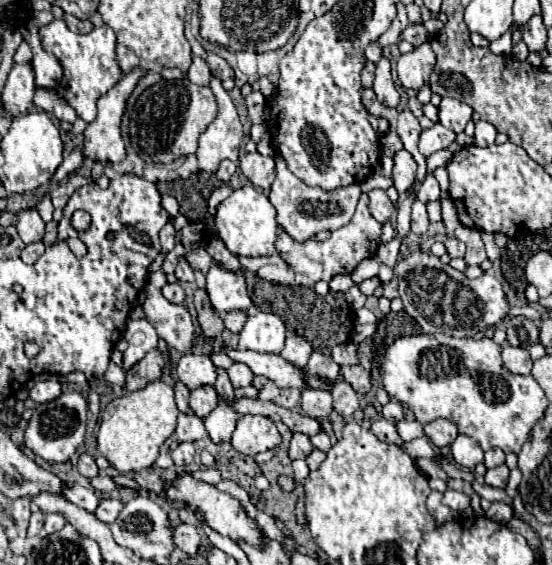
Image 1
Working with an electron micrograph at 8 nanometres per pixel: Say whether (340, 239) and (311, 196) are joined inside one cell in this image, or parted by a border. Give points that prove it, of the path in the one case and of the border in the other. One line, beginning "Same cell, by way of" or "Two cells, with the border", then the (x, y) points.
Two cells, with the border (331, 232), (344, 227), (344, 225), (350, 222), (350, 219), (352, 219), (356, 212), (361, 192)

